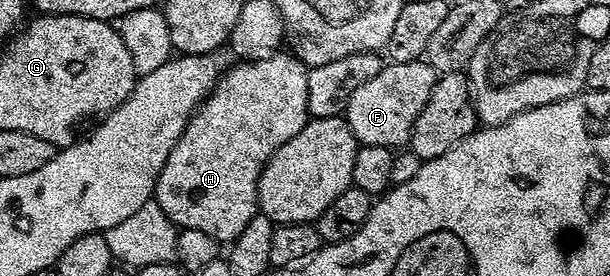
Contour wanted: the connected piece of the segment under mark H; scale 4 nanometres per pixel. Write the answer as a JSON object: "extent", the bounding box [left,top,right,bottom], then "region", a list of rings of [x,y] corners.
{"extent":[153,52,310,244],"region":[[[275,52],[266,58],[242,60],[234,65],[219,77],[214,91],[194,111],[180,140],[176,140],[176,148],[168,152],[168,160],[164,160],[153,196],[176,227],[205,232],[219,244],[233,242],[240,232],[244,232],[248,220],[259,213],[258,181],[262,169],[276,148],[280,148],[280,144],[288,144],[288,140],[292,140],[292,136],[296,136],[296,132],[300,132],[310,118],[308,68],[299,58],[289,52]]]}

